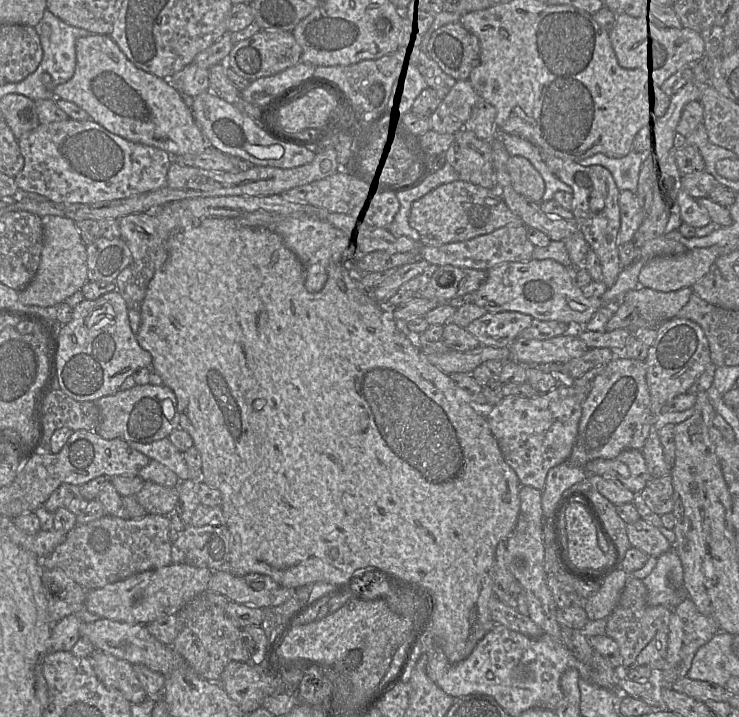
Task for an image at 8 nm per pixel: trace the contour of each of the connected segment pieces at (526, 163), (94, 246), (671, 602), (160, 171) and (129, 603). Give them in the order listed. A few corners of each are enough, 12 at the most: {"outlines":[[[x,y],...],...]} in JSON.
{"outlines":[[[510,156],[517,193],[542,202],[545,182],[529,160]],[[123,239],[86,246],[92,282],[115,282],[132,263]],[[673,548],[642,581],[650,606],[673,610],[686,597]],[[92,119],[18,139],[18,188],[59,204],[157,190],[166,151]],[[172,562],[88,591],[100,618],[145,626],[207,591],[206,567]]]}

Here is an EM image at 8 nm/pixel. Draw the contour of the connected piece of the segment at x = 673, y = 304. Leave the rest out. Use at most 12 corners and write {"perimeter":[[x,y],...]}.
{"perimeter":[[637,287],[623,296],[651,327],[675,318],[691,287],[659,292]]}

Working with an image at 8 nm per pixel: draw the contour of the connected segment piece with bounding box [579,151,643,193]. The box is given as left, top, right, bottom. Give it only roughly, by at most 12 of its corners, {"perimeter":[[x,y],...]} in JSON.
{"perimeter":[[598,153],[579,164],[605,167],[619,192],[636,193],[643,155]]}

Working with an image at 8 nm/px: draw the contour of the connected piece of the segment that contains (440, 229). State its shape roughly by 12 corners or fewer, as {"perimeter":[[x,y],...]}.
{"perimeter":[[465,180],[416,200],[431,246],[523,224],[497,190]]}

